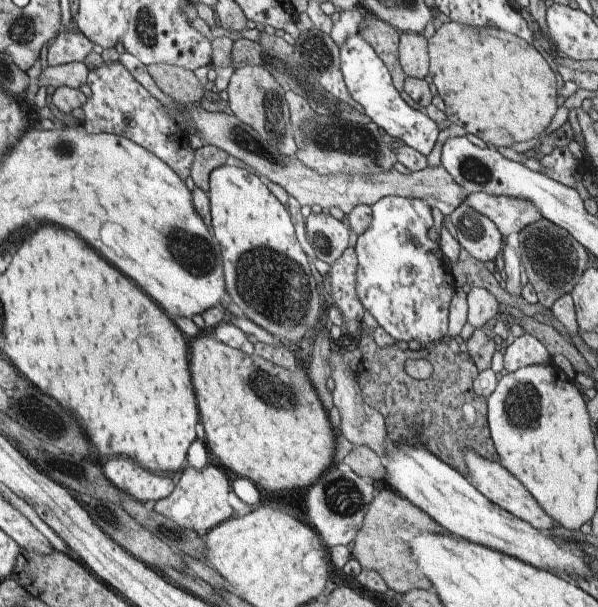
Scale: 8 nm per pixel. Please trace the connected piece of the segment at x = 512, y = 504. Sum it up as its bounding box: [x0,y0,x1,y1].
[464,449,561,531]

